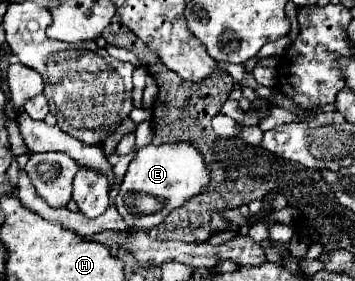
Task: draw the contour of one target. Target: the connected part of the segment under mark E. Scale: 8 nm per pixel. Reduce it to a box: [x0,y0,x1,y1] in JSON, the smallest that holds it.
[115,143,209,229]

